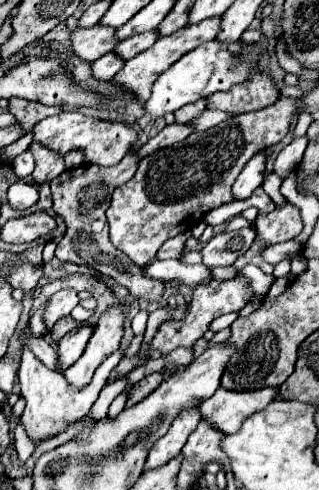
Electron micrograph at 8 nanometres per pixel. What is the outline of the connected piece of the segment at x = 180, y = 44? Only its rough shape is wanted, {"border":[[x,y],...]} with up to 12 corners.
{"border":[[220,18],[162,36],[112,78],[146,102],[180,56],[214,40]]}

